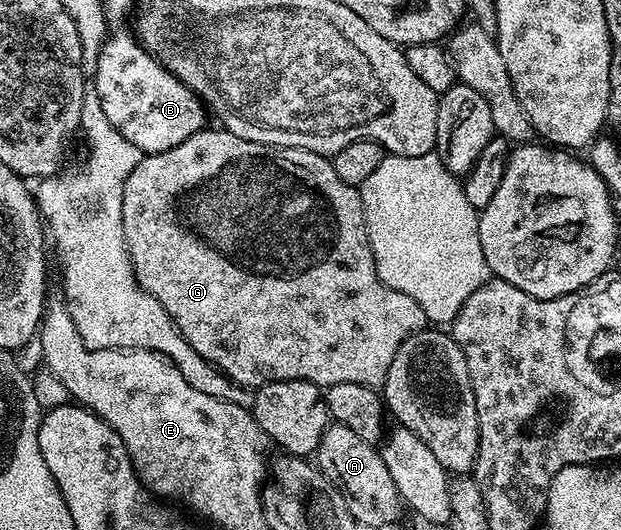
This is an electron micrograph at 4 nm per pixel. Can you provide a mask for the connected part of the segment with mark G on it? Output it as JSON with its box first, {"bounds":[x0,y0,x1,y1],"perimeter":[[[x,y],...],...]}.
{"bounds":[123,129,427,389],"perimeter":[[[224,129],[216,130],[200,131],[191,137],[187,137],[187,141],[175,145],[175,149],[167,149],[158,155],[145,155],[139,161],[139,165],[135,165],[135,169],[131,169],[131,173],[123,185],[123,233],[137,284],[148,295],[155,297],[155,301],[159,301],[159,305],[163,305],[163,309],[167,309],[167,313],[173,318],[173,323],[179,329],[179,333],[189,342],[191,349],[195,349],[195,353],[199,353],[199,357],[211,361],[211,365],[218,367],[223,374],[231,377],[231,381],[235,381],[239,385],[256,389],[275,381],[298,379],[299,381],[311,381],[316,387],[322,389],[336,383],[354,383],[355,385],[367,385],[374,389],[380,388],[387,377],[387,369],[391,369],[391,361],[395,361],[395,353],[399,353],[399,345],[403,345],[403,341],[407,341],[407,337],[411,337],[416,331],[422,330],[426,326],[427,320],[419,301],[407,297],[407,293],[399,293],[395,289],[391,289],[377,276],[375,257],[371,253],[371,245],[369,244],[369,226],[365,224],[365,210],[363,209],[360,190],[347,185],[347,181],[339,181],[339,173],[335,173],[332,158],[314,151],[304,151],[302,147],[272,147],[266,143],[243,141],[243,137],[235,137],[235,133]]]}

